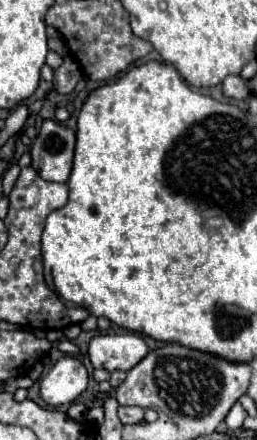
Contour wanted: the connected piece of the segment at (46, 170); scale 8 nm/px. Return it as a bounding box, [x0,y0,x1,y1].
[31,119,75,183]

